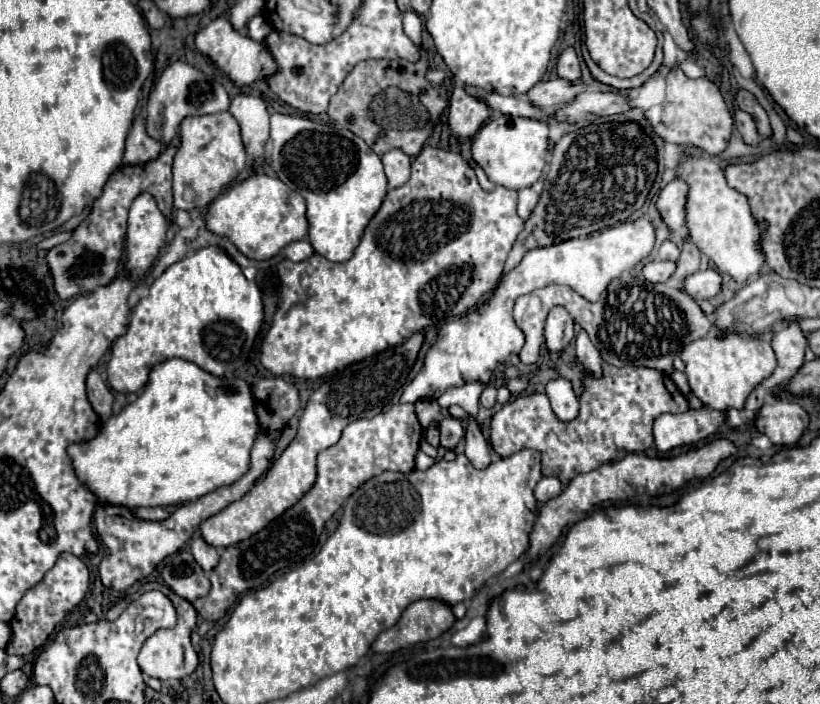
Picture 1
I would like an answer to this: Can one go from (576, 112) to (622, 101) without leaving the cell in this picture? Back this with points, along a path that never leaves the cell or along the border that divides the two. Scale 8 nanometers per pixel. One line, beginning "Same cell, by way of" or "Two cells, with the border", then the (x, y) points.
Same cell, by way of (618, 98)

